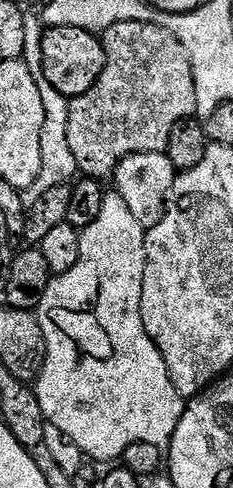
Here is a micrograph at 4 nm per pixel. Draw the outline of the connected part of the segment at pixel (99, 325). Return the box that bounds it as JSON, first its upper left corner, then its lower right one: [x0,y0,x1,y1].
[34,193,185,463]

